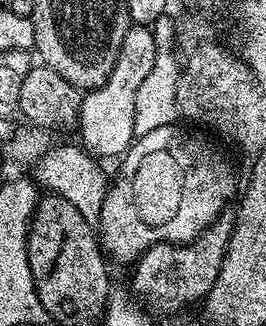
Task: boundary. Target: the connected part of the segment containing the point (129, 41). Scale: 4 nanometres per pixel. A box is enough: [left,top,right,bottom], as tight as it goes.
[76,25,160,161]

